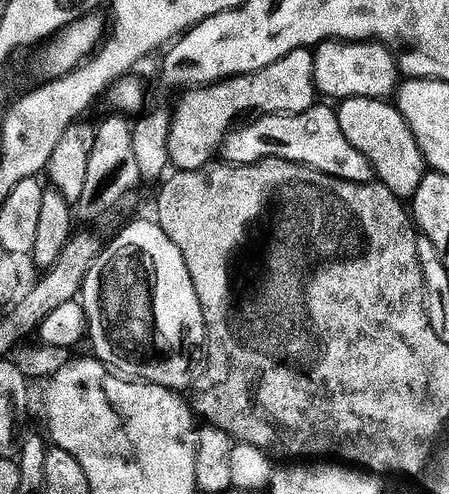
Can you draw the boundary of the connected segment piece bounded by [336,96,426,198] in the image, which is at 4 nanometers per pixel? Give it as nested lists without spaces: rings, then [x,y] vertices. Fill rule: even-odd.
[[[355,96],[339,101],[336,117],[342,126],[342,134],[346,134],[346,142],[350,142],[354,150],[366,154],[376,172],[376,180],[385,184],[398,198],[412,197],[426,174],[426,165],[422,150],[395,103]]]

